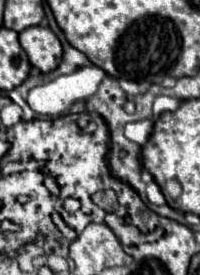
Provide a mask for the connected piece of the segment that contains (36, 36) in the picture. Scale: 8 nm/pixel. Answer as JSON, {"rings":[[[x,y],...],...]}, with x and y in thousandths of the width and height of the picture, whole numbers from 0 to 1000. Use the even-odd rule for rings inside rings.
{"rings":[[[155,95],[95,116],[95,153],[145,204],[145,225],[205,262],[255,262],[305,233],[315,175],[295,138],[215,95]]]}

